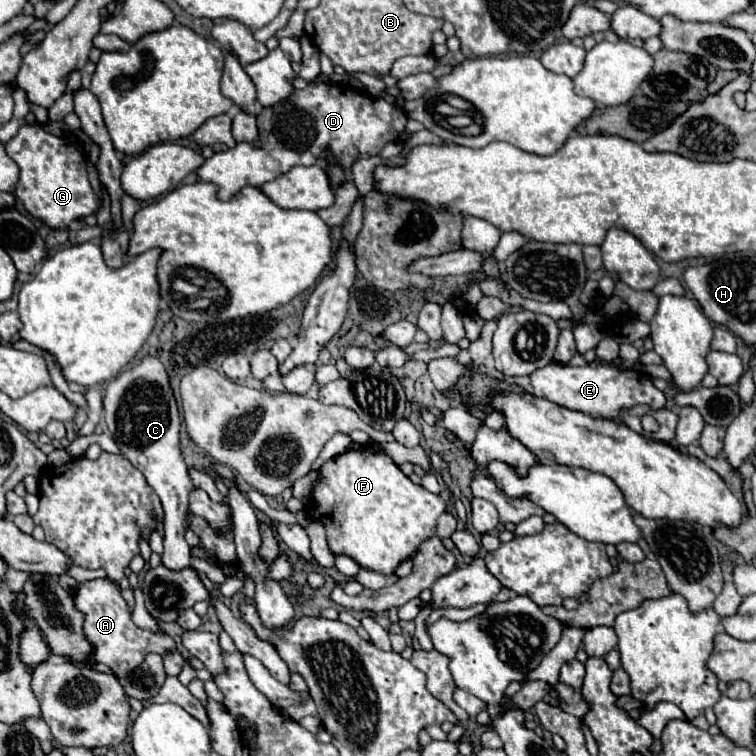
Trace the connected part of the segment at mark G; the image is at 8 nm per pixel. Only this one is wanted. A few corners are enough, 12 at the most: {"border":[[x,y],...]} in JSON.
{"border":[[38,124],[6,142],[16,196],[50,228],[100,208],[84,156]]}

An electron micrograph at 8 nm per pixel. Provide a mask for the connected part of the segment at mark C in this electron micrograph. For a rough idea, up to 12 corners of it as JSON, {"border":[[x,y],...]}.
{"border":[[156,356],[108,382],[104,420],[164,506],[168,570],[190,568],[180,412]]}

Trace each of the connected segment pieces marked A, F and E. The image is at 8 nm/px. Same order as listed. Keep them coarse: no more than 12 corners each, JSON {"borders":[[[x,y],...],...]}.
{"borders":[[[78,584],[76,610],[90,658],[124,678],[146,654],[178,676],[184,658],[164,632],[132,622],[119,586]],[[384,454],[322,466],[312,520],[390,574],[436,534],[442,496]],[[552,362],[532,394],[590,416],[666,404],[646,374]]]}

